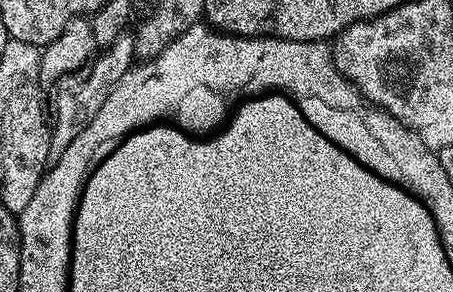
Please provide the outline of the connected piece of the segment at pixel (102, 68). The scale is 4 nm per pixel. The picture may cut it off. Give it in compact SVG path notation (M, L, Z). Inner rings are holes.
M130 34L120 35L97 55L85 73L86 78L57 100L56 118L54 114L54 121L51 123L52 139L50 140L49 163L58 161L62 152L66 152L66 148L70 148L70 143L82 132L82 128L86 128L86 124L90 124L90 120L94 120L94 116L98 116L98 108L102 108L102 104L106 104L106 96L110 96L114 85L118 84L122 76L135 65L135 55L135 37Z

